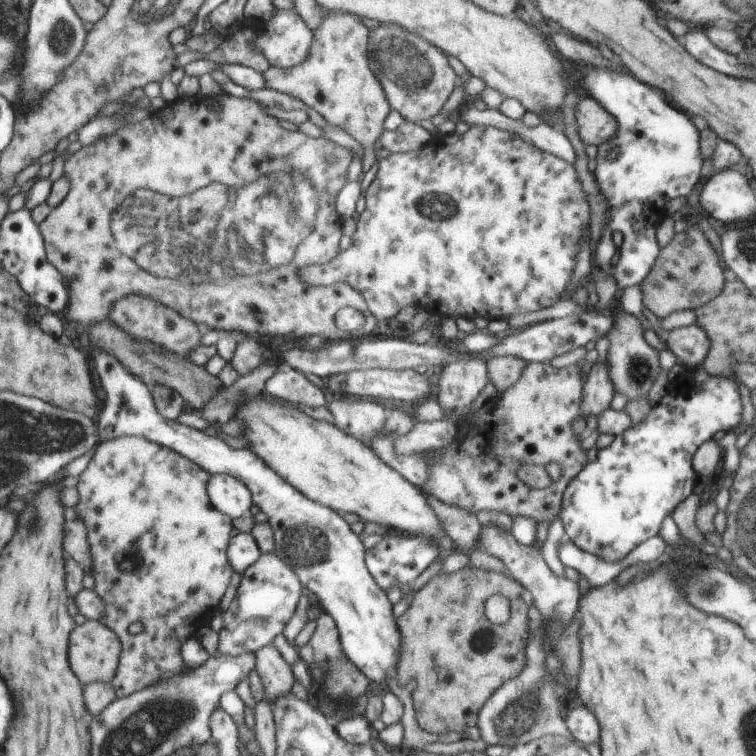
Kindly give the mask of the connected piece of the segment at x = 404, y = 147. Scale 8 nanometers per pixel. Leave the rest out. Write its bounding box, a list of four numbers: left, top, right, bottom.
[379,121,435,153]

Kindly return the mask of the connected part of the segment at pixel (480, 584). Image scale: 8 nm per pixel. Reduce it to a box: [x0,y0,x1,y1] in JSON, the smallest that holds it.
[397,565,529,733]

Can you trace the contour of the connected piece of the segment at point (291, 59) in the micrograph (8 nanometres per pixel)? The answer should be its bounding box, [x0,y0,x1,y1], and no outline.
[253,9,313,69]

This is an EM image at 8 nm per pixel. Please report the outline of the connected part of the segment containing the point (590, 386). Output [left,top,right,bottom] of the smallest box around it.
[580,363,613,417]

